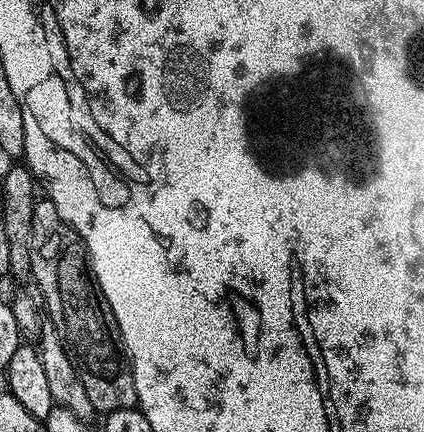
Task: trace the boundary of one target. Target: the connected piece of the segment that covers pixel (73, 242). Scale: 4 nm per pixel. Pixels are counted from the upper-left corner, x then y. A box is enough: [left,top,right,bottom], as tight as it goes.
[30,198,139,414]

